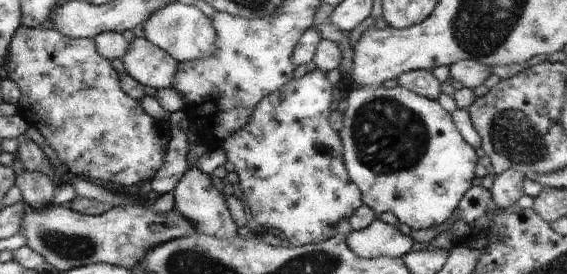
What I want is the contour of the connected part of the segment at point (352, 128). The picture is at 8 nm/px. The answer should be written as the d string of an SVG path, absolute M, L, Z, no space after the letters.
M352 87L345 100L348 106L342 114L339 133L340 138L344 138L343 162L348 162L351 182L364 190L364 205L375 215L390 212L400 224L412 230L446 223L464 192L470 189L477 161L475 150L462 140L450 114L442 110L437 101L416 96L403 87Z

